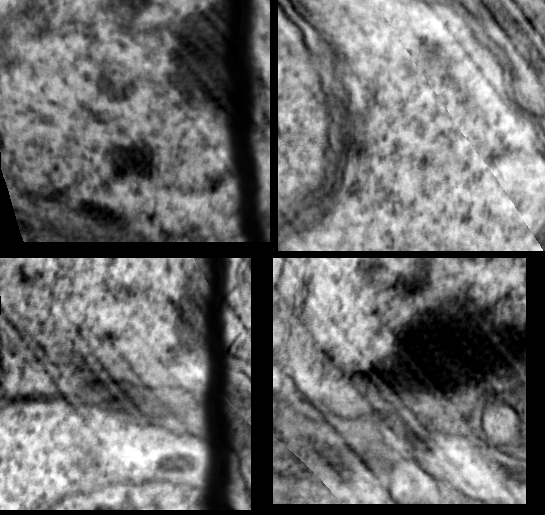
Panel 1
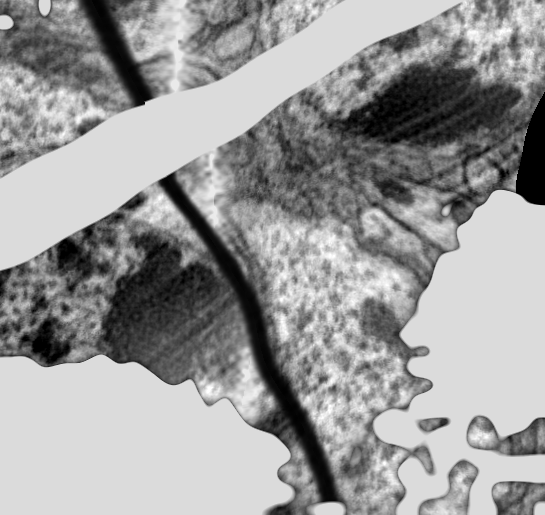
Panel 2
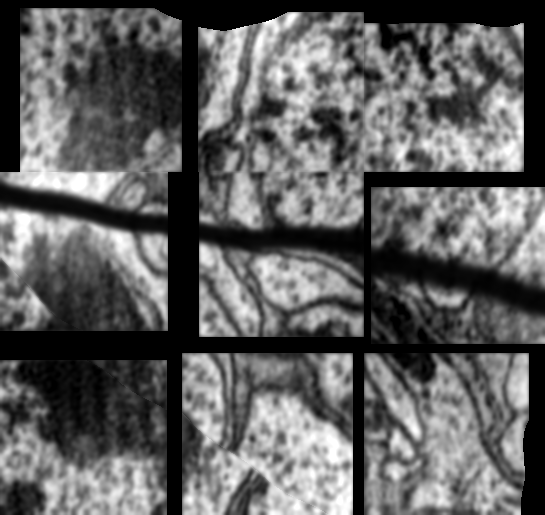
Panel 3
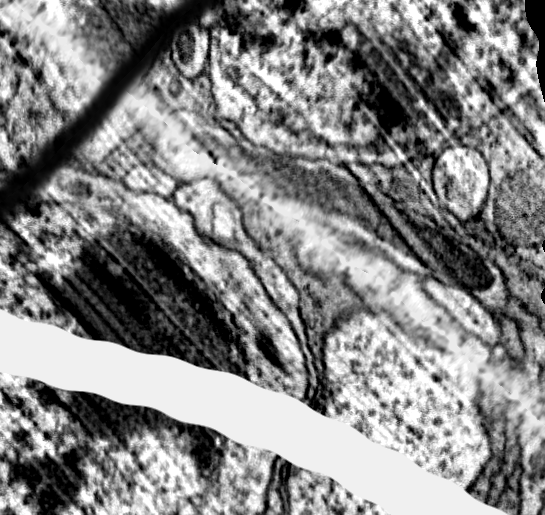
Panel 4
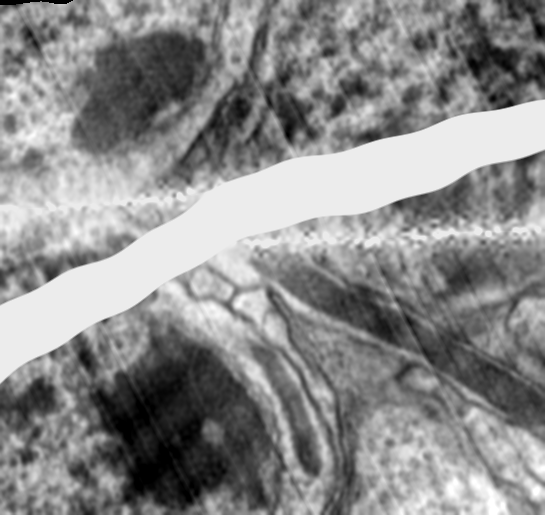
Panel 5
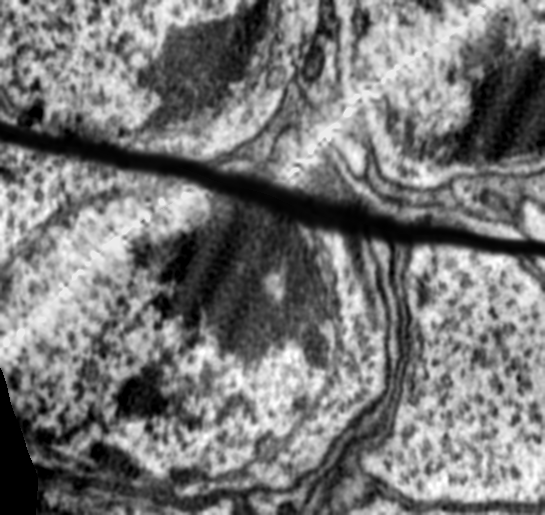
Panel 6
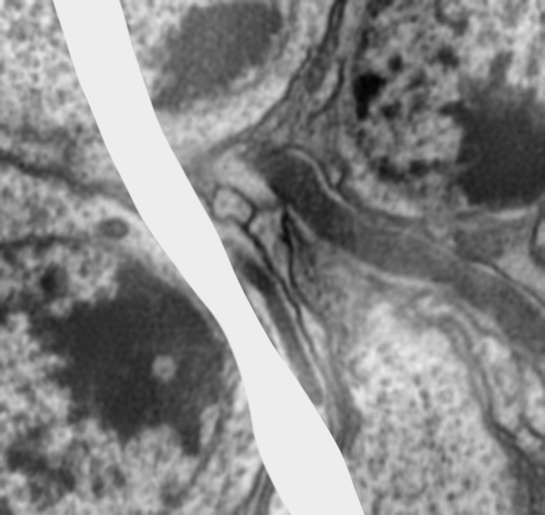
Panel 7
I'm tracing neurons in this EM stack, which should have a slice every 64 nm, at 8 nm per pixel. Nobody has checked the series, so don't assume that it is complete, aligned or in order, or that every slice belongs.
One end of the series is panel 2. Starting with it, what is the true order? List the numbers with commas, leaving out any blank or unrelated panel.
2, 1, 6, 7, 5, 4, 3

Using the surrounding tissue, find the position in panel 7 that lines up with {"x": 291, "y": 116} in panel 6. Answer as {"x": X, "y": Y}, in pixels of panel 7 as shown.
{"x": 295, "y": 106}

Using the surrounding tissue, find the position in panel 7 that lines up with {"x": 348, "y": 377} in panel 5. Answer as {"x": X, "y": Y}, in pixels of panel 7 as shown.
{"x": 344, "y": 313}

